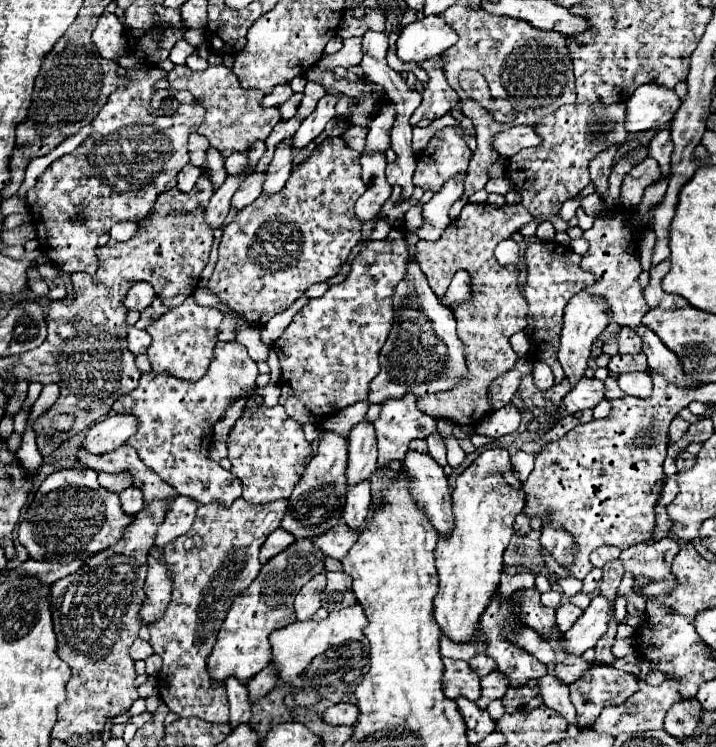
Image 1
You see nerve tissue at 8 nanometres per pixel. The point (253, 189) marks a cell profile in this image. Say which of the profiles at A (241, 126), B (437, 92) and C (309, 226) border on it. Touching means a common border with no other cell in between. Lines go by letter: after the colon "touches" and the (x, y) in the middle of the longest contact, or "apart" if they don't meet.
A: apart
B: apart
C: touches (250, 203)

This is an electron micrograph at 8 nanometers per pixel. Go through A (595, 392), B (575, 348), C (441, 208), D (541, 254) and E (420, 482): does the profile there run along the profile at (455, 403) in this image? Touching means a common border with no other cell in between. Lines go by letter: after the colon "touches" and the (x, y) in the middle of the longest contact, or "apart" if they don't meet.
A: apart
B: apart
C: touches (440, 235)
D: touches (527, 305)
E: apart

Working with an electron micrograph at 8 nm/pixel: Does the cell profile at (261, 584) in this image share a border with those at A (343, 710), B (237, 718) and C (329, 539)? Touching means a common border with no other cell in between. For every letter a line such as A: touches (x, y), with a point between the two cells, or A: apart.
A: apart
B: touches (235, 678)
C: touches (318, 548)

